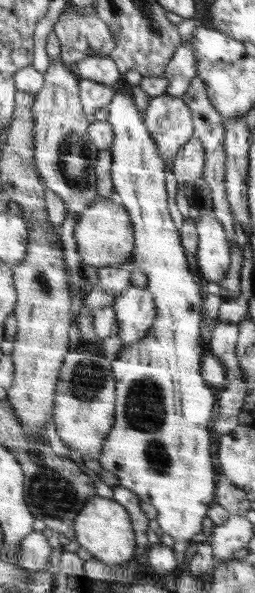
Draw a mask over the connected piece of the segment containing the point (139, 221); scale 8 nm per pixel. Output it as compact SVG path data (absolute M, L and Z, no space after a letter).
M117 90L114 92L113 102L105 107L108 110L107 122L112 126L113 132L116 134L116 138L113 140L112 146L108 149L113 153L113 184L116 189L116 199L119 204L122 204L126 208L126 212L130 214L130 220L133 221L134 236L136 237L136 250L133 251L133 264L136 268L142 270L146 276L148 276L148 284L146 290L154 296L154 304L157 305L157 317L153 321L152 328L146 334L145 339L142 339L138 343L132 345L124 345L118 354L118 357L111 362L111 369L113 370L113 376L115 377L115 413L114 423L112 423L112 429L110 434L106 435L106 442L102 445L102 451L99 457L100 466L103 470L111 472L120 480L119 487L128 488L132 490L134 494L141 501L152 504L156 508L156 520L159 527L163 532L168 534L174 539L173 551L176 557L176 569L175 574L180 573L180 569L184 566L186 546L188 546L188 540L198 534L202 530L202 520L206 518L206 512L212 504L216 504L214 500L214 492L217 492L216 484L216 472L214 472L214 464L212 464L212 454L210 454L210 422L212 422L212 416L214 416L214 404L216 404L216 396L212 392L210 386L206 386L206 382L202 380L200 376L200 368L202 368L202 344L200 344L200 324L202 324L202 288L196 284L194 280L194 274L190 272L190 264L186 260L186 252L180 244L180 234L178 234L178 228L176 224L172 222L170 214L168 214L168 206L166 206L166 186L164 186L164 164L162 164L162 158L160 158L160 152L158 152L158 146L154 142L154 138L150 136L149 130L145 128L145 124L142 124L142 114L138 112L138 108L134 106L132 102L132 94L126 94L123 90Z

